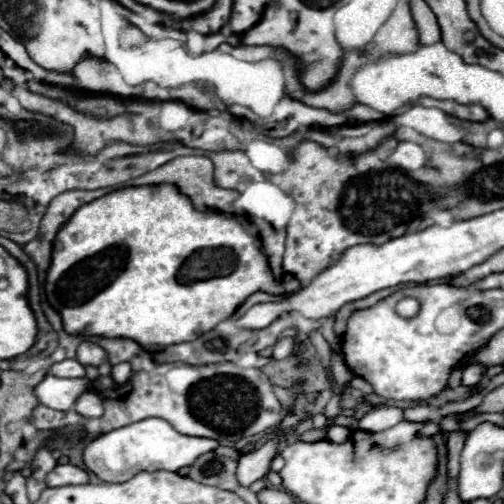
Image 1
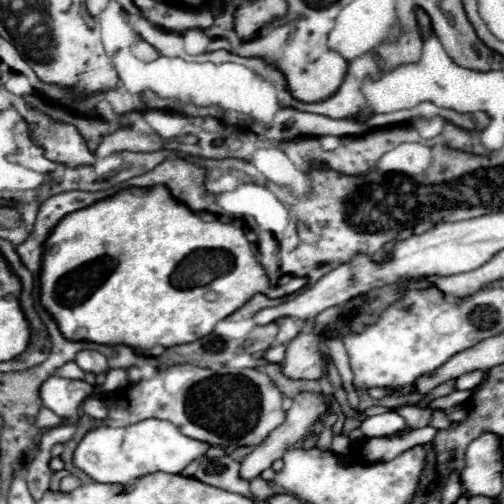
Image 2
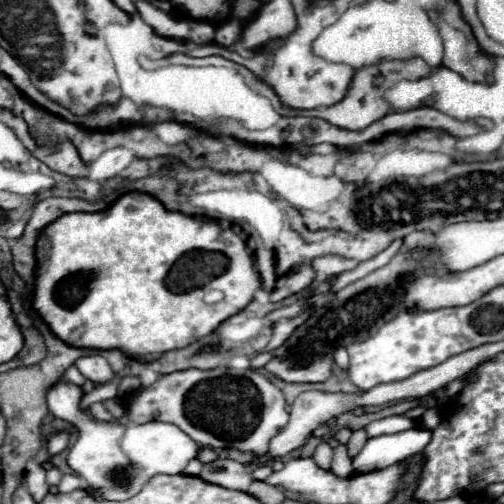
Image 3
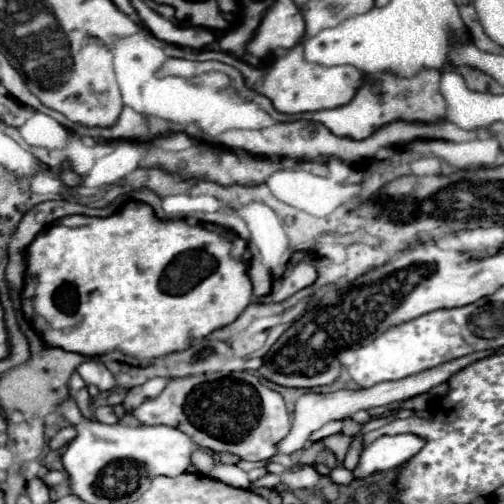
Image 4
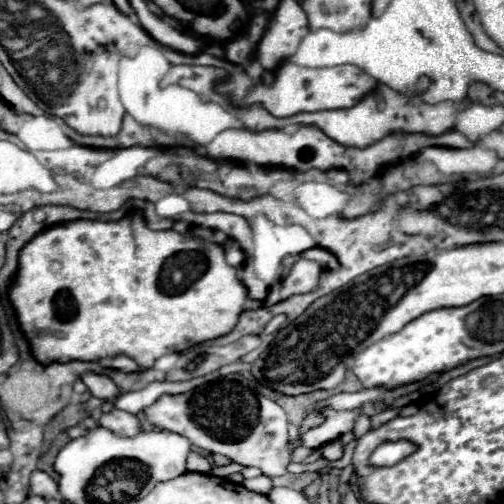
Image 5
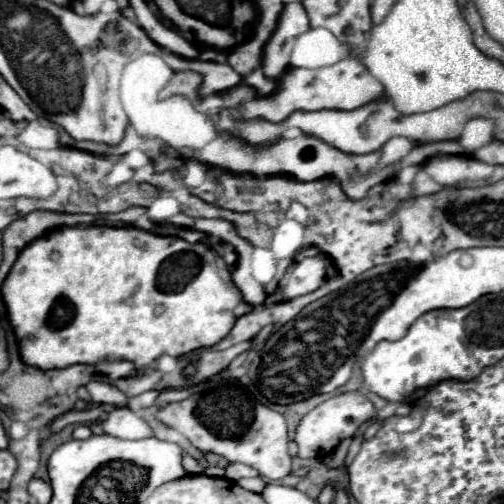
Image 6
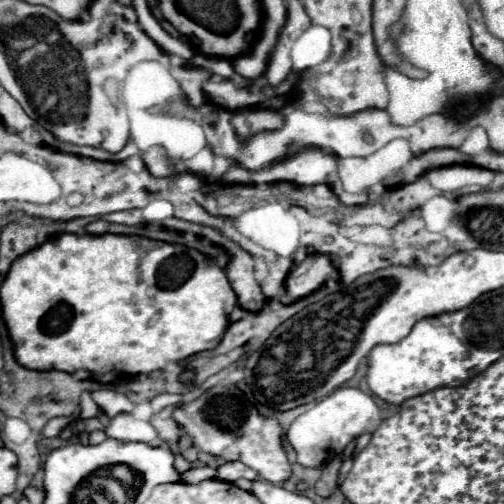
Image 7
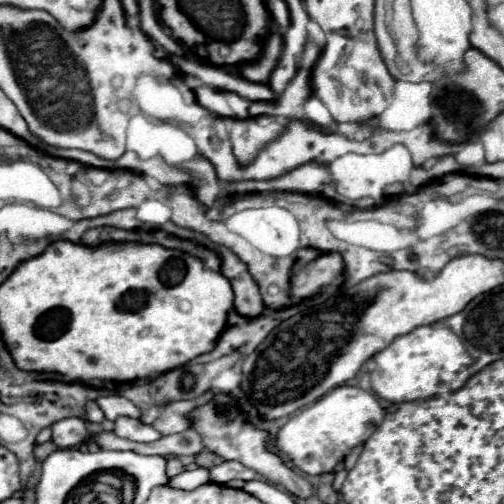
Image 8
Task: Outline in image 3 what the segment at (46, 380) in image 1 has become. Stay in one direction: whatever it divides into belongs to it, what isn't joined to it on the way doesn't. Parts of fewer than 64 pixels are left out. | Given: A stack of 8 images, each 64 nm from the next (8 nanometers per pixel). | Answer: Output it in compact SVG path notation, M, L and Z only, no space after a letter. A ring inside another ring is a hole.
M60 378L46 392L48 410L74 424L80 432L76 444L70 448L68 466L86 480L86 490L106 498L106 500L128 500L156 474L182 474L186 464L198 456L200 446L168 422L146 422L120 426L118 422L96 422L86 412L80 410L80 400L84 392L80 386Z

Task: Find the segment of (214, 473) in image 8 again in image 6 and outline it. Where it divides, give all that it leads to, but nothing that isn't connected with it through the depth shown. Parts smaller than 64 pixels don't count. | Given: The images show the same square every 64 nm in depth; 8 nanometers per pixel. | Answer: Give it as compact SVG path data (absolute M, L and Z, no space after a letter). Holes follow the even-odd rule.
M228 464L228 468L226 468L226 478L230 478L230 480L252 478L252 476L258 476L258 472L246 464Z

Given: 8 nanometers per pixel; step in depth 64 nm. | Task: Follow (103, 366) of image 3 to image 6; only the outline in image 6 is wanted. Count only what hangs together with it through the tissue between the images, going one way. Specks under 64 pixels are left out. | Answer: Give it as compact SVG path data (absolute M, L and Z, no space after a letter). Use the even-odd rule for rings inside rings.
M92 380L92 382L86 384L86 388L88 388L88 392L90 392L90 398L92 398L94 402L98 402L98 404L126 406L126 402L128 402L128 398L126 398L116 386L112 386L112 384L108 384L108 382L96 382L96 380Z

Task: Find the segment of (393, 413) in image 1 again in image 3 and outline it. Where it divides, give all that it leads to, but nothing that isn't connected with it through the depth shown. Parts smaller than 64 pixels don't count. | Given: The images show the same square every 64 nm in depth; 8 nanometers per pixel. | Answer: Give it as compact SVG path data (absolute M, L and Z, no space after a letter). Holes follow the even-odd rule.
M388 416L388 418L380 418L380 420L370 422L364 430L368 436L382 436L382 434L402 432L402 430L408 430L414 426L416 426L416 422L406 416Z

